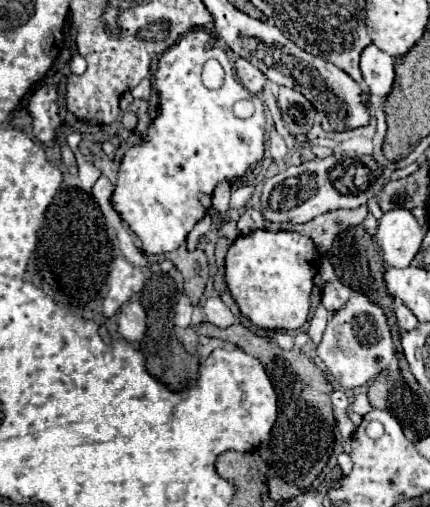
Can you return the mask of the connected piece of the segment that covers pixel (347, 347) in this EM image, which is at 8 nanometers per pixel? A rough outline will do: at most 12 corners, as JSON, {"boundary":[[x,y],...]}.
{"boundary":[[354,294],[318,356],[342,388],[384,372],[394,344],[384,312]]}

